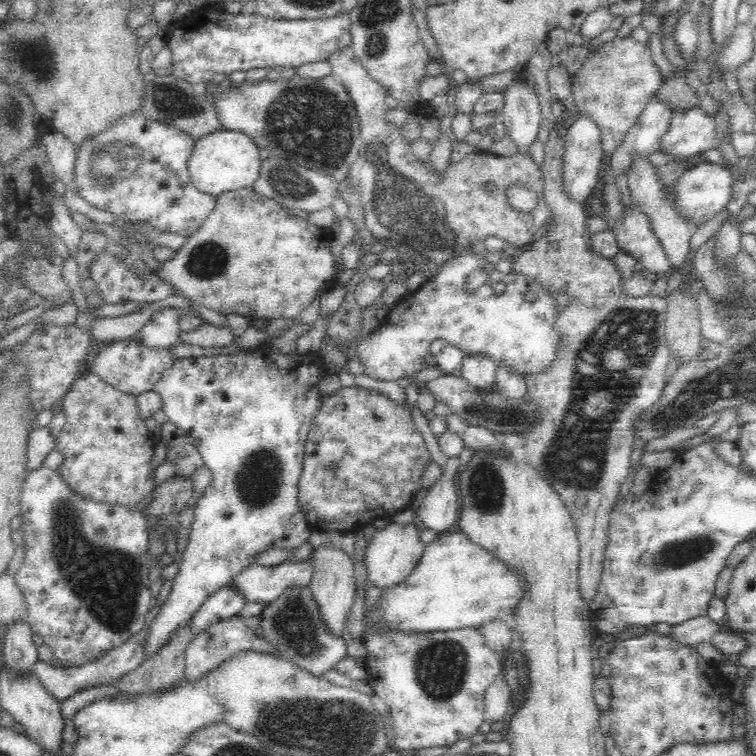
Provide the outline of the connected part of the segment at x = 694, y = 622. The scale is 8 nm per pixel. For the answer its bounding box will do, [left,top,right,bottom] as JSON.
[670,616,720,646]

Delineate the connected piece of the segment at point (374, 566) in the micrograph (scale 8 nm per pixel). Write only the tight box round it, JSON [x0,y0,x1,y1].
[365,524,424,588]

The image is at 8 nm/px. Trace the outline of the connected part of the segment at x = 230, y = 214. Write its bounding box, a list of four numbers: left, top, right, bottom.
[157,185,345,319]

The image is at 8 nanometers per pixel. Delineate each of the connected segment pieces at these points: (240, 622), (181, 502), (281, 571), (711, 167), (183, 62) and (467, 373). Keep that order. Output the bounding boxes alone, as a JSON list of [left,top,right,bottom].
[[183,613,279,685],[146,477,194,519],[229,560,311,605],[677,160,736,226],[167,6,350,85],[460,354,497,395]]

